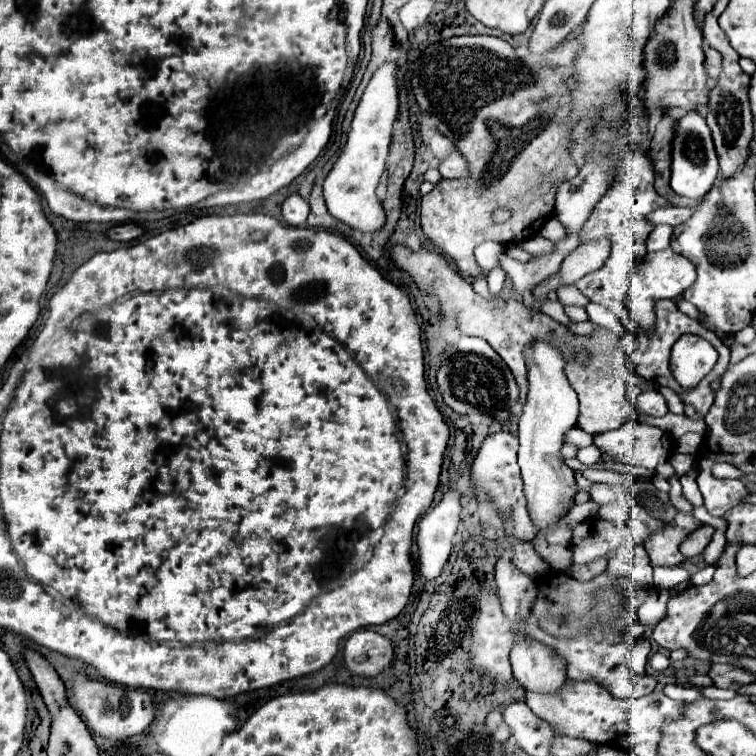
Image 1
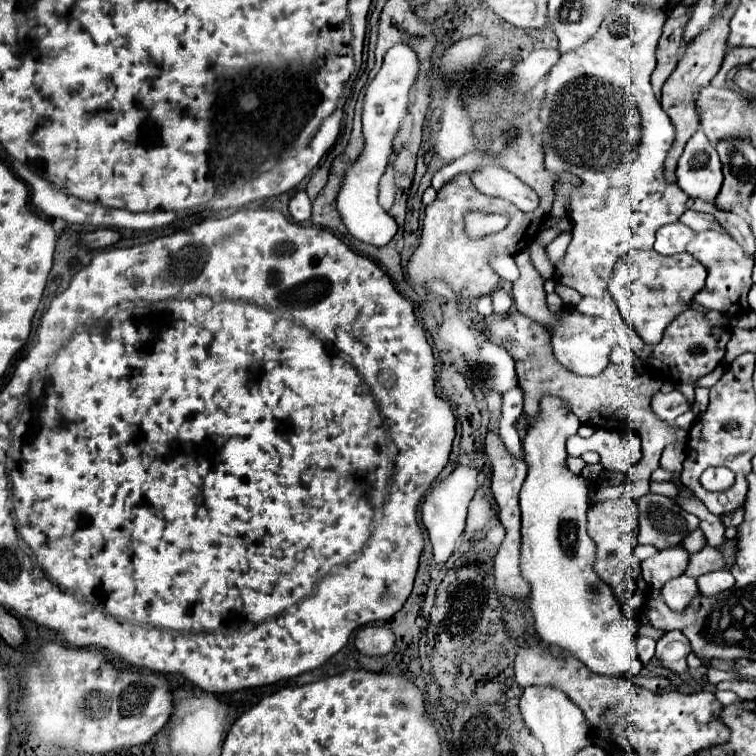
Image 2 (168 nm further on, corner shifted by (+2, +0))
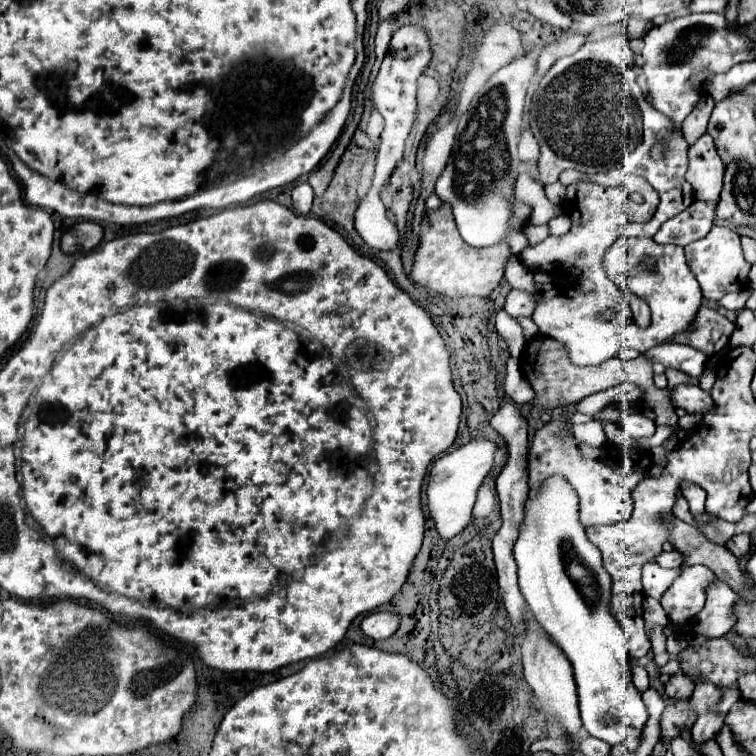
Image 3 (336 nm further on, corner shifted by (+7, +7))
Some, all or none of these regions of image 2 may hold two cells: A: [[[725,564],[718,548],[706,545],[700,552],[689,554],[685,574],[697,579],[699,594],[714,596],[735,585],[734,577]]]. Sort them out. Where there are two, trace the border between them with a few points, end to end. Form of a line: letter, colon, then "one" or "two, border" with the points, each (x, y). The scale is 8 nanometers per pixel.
A: two, border (725, 568), (711, 570), (696, 578)

